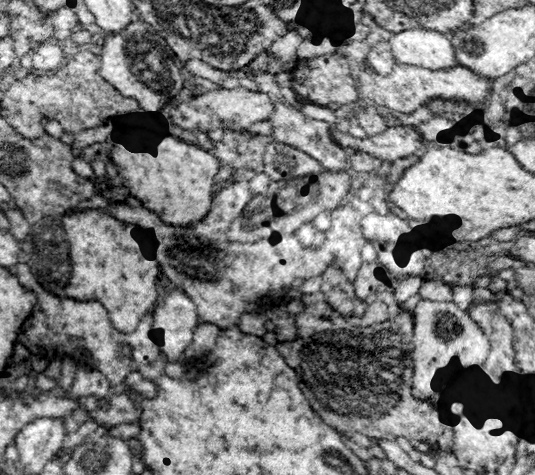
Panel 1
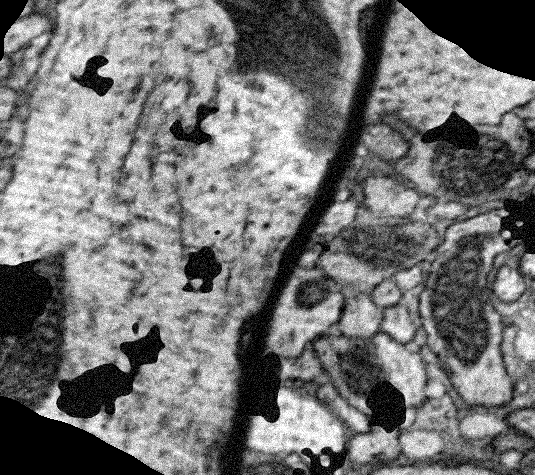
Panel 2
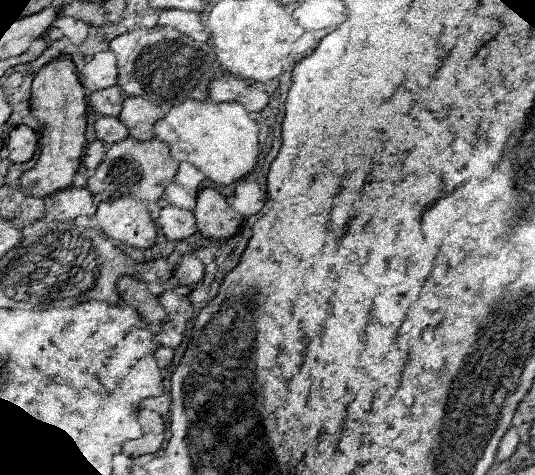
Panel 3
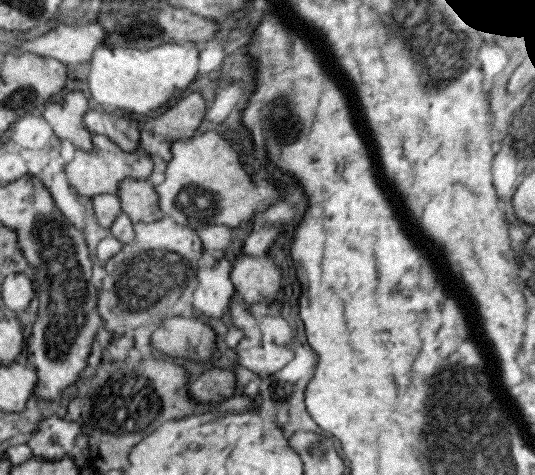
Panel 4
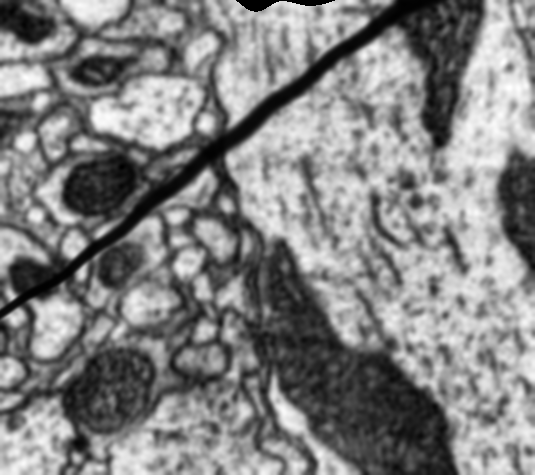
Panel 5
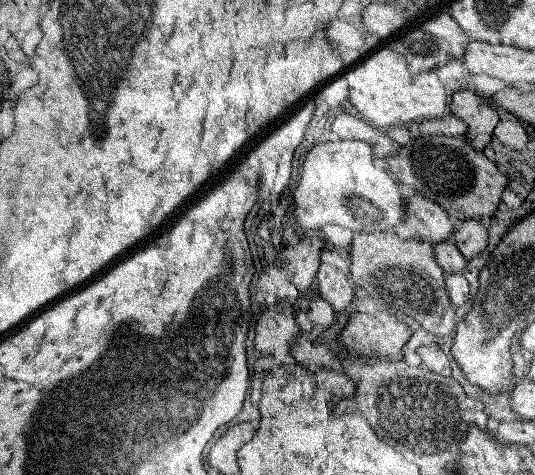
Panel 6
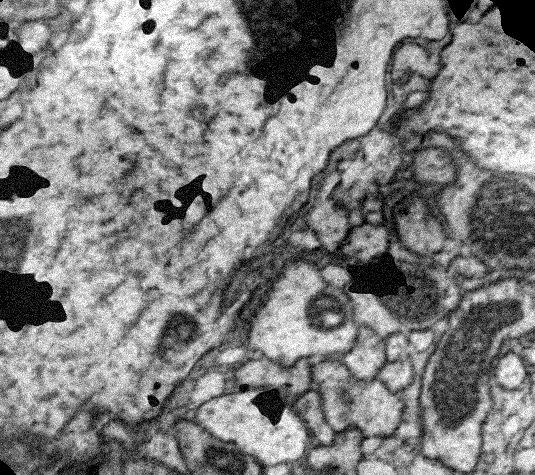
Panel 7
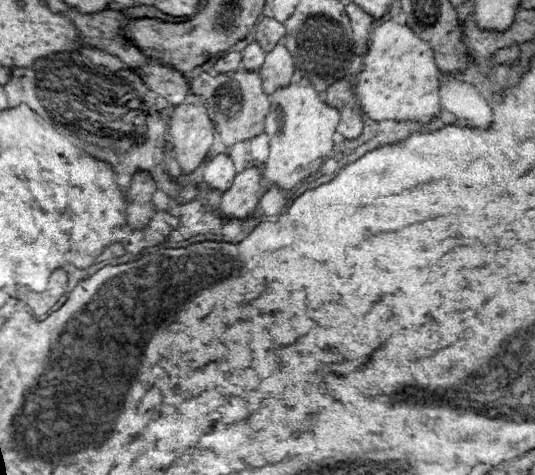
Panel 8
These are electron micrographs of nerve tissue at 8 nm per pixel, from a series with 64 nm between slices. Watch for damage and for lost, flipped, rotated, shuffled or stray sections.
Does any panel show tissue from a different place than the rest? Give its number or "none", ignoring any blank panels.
1

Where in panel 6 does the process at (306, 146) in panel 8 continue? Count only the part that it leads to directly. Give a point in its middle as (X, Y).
(340, 183)

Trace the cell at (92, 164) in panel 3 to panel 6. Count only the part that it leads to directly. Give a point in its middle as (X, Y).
(456, 286)

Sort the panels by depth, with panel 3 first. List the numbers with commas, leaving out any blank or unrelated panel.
3, 8, 5, 6, 2, 7, 4

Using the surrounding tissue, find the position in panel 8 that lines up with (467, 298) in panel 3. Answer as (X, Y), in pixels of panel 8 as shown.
(383, 416)

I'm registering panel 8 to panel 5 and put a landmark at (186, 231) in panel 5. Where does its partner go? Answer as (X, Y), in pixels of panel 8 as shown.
(247, 167)

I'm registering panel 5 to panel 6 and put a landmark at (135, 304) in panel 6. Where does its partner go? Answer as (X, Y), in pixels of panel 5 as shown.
(381, 321)

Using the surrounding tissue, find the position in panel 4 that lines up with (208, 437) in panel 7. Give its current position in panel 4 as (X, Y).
(167, 39)

